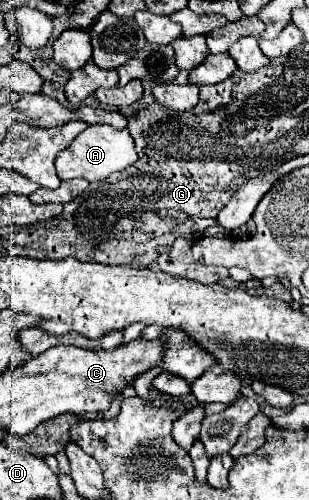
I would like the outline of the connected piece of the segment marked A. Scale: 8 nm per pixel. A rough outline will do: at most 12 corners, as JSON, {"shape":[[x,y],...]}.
{"shape":[[90,125],[56,157],[66,179],[102,181],[136,163],[128,129]]}

